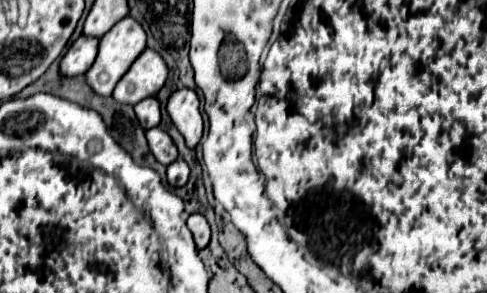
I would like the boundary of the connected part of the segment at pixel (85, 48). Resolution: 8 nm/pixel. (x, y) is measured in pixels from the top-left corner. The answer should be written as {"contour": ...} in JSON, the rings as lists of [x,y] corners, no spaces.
{"contour":[[[80,36],[64,54],[60,62],[60,76],[62,78],[82,76],[92,66],[96,52],[98,52],[98,38]]]}

